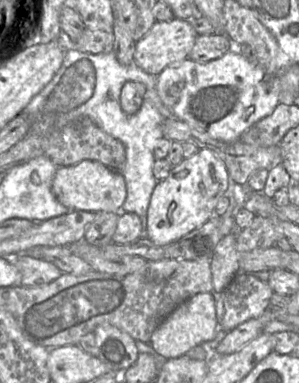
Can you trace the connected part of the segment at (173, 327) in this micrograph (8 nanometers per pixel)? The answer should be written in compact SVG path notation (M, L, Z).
M199 293L182 302L163 320L154 331L150 343L158 354L169 360L182 357L195 346L212 340L217 331L218 322L213 294Z

